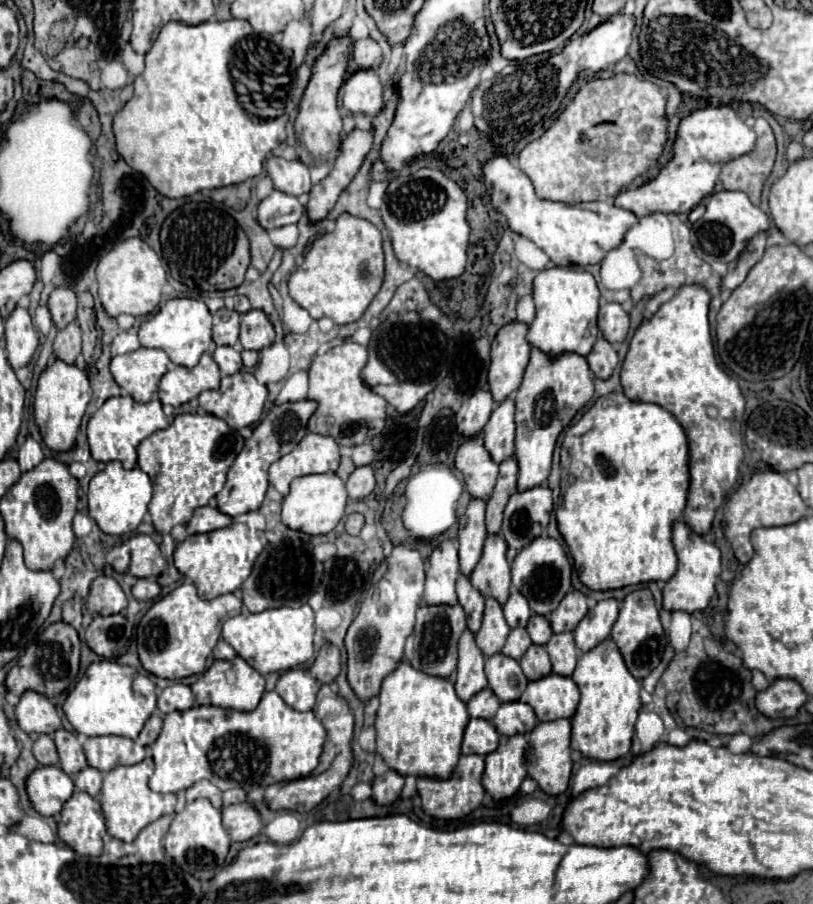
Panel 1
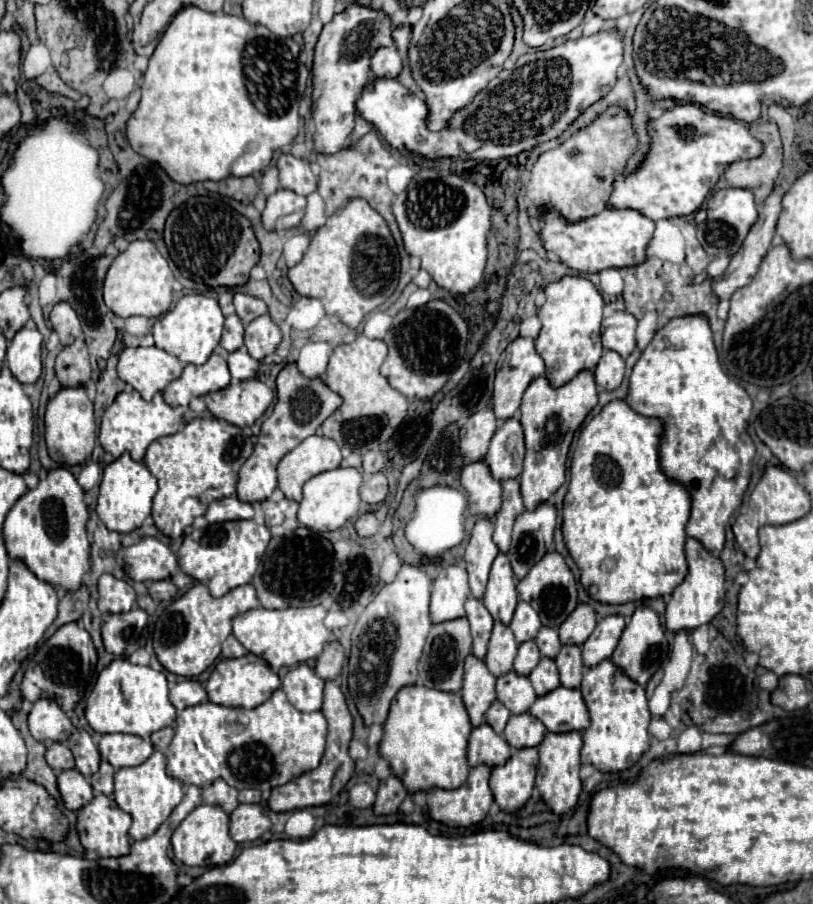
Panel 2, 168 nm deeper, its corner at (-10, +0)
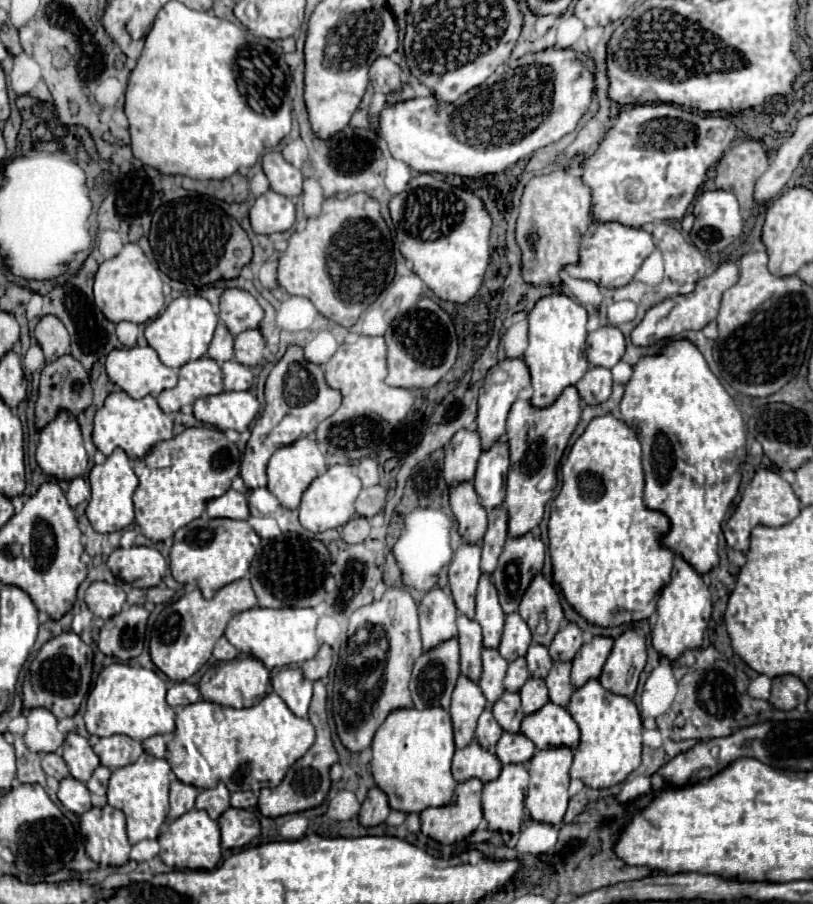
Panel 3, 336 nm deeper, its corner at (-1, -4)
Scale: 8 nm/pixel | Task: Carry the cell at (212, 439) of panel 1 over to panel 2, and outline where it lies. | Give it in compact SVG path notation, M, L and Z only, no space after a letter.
M195 418L181 432L157 438L147 448L145 454L145 464L159 482L159 492L155 494L153 514L151 514L155 526L169 538L181 538L183 530L189 528L197 516L203 516L213 500L229 498L235 494L237 472L243 466L243 462L251 456L251 452L253 452L253 444L249 438L243 436L243 430L217 418Z

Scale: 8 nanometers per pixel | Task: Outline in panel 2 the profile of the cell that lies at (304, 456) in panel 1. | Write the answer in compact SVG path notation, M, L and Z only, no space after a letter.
M319 434L309 436L279 462L279 488L289 500L299 502L303 484L315 474L339 468L341 460L341 448L335 440Z

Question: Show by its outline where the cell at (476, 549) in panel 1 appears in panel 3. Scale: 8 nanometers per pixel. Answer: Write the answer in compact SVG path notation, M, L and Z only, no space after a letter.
M462 542L462 546L452 556L448 582L458 612L468 616L470 620L474 618L474 594L478 580L480 580L480 546Z

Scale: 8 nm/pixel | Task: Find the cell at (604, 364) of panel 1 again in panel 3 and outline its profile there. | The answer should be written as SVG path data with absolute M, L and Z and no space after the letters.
M592 366L584 378L576 384L576 390L582 398L584 404L588 406L596 406L608 400L610 392L612 392L612 374L608 368L600 368L600 366Z

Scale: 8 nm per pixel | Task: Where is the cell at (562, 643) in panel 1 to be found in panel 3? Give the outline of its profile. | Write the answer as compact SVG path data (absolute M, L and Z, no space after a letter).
M570 662L554 664L550 674L546 676L546 686L548 686L550 702L558 706L566 706L574 692L574 686L570 682Z

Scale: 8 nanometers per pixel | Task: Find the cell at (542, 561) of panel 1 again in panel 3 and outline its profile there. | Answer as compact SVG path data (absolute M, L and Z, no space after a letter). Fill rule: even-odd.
M538 574L530 588L526 590L526 596L522 598L522 604L518 608L522 620L526 620L526 624L530 626L532 634L534 634L534 642L548 646L552 642L552 638L556 636L556 632L560 630L560 624L564 620L562 614L562 606L558 600L558 594L554 590L554 586L542 576ZM540 620L546 620L548 624L548 634L538 636L536 626L540 624Z

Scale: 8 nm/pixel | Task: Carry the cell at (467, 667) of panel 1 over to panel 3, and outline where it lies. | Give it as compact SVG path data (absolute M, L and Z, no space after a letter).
M460 676L454 688L452 706L450 706L456 748L464 748L474 740L476 720L484 712L484 708L486 708L486 698L482 696L482 690L478 688L478 684L468 680L466 676Z

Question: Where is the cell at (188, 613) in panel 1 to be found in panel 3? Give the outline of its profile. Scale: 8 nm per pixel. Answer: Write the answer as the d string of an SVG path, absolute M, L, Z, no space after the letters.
M240 578L232 584L226 584L224 588L220 588L216 592L216 596L212 600L204 600L204 596L196 590L186 592L180 600L168 604L156 624L154 630L150 634L150 656L152 662L172 680L186 680L192 674L196 674L212 656L212 648L216 644L216 640L224 634L224 628L228 624L228 620L242 612L242 610L250 610L256 608L256 596L252 590L252 584L248 578Z

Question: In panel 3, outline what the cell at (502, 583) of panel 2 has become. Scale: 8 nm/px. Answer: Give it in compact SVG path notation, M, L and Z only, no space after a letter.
M482 574L478 592L476 592L476 622L482 626L482 644L486 648L498 648L504 628L504 612L498 604L498 592L494 592L494 584L490 576Z

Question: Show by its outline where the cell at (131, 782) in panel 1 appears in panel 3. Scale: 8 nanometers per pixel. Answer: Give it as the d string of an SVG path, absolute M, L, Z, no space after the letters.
M142 754L134 764L116 768L108 784L108 804L126 814L128 840L132 844L140 840L154 840L160 834L162 824L168 818L168 786L170 786L170 764L164 758Z

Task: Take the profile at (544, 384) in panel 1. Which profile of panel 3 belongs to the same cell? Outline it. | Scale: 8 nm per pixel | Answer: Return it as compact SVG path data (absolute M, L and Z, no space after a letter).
M568 386L548 408L534 408L526 400L516 400L512 404L506 422L506 436L510 446L510 468L506 476L504 498L504 506L508 510L508 536L524 536L542 522L544 506L552 498L552 490L540 492L538 484L548 468L558 468L564 448L580 422L580 412L580 396L574 386Z

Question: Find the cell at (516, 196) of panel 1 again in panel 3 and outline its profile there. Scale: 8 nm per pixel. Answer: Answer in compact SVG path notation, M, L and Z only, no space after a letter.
M618 222L590 224L582 236L580 244L580 262L576 266L566 266L566 274L580 280L594 280L604 288L622 288L632 282L634 274L642 262L656 250L652 234L642 228L628 228Z

